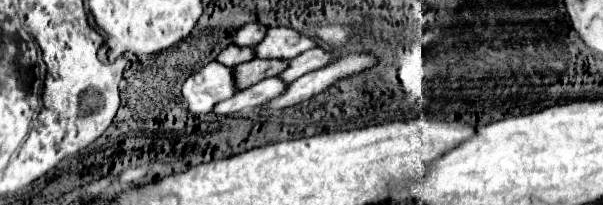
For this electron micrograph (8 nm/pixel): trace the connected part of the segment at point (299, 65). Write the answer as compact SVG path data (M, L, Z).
M316 46L316 48L308 50L308 52L296 56L294 60L290 60L288 70L284 70L284 72L280 74L280 78L282 78L284 82L292 82L292 80L296 80L298 76L304 76L306 72L312 72L312 70L318 70L318 68L330 64L336 56L338 56L336 52L330 52L330 50L324 50L324 48Z

